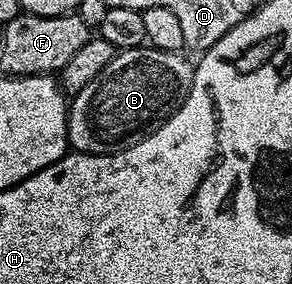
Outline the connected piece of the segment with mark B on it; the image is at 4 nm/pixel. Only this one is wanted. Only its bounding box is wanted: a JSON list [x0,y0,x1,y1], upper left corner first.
[68,45,194,155]

